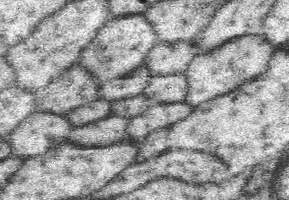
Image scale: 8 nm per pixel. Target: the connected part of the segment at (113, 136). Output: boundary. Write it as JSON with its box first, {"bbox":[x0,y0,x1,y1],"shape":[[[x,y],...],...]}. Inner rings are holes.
{"bbox":[66,115,128,148],"shape":[[[109,115],[106,118],[69,130],[66,142],[82,148],[107,147],[126,141],[128,120],[125,117]]]}

